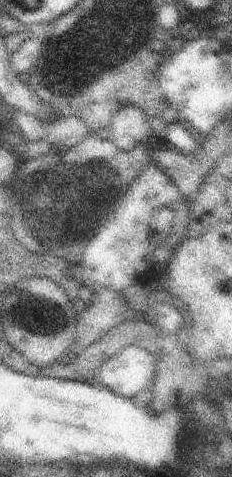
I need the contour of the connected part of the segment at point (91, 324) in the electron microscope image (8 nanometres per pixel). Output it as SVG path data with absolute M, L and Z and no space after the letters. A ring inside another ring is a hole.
M98 288L92 296L88 296L88 308L80 314L80 322L76 324L76 340L68 358L84 352L110 328L120 326L128 316L128 302L124 300L122 292Z

